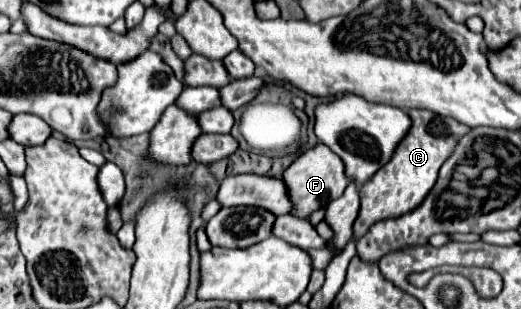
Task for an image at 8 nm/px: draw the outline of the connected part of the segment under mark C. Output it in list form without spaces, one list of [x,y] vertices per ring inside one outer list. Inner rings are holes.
[[[408,110],[408,116],[412,120],[412,126],[404,136],[404,140],[398,144],[392,160],[386,166],[382,166],[368,184],[360,188],[362,206],[354,222],[356,238],[364,236],[368,228],[378,220],[402,216],[414,210],[434,186],[438,178],[438,170],[444,164],[444,160],[454,152],[458,140],[470,130],[466,124],[460,124],[454,118],[444,118],[428,110]]]

